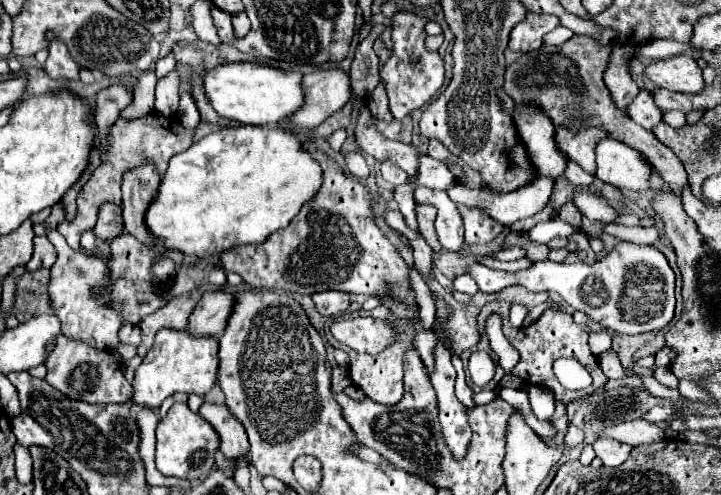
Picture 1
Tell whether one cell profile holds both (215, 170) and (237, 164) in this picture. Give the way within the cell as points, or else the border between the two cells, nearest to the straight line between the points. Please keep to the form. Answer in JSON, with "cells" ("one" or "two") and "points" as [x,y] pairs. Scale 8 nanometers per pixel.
{"cells":"one","points":[[226,170]]}

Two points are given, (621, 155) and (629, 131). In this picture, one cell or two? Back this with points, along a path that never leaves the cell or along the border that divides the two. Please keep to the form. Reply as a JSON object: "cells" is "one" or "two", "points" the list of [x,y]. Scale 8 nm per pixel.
{"cells":"two","points":[[609,137],[620,141],[623,145],[632,146],[633,149],[642,153],[645,156],[645,161],[648,161],[649,165],[652,165],[657,173]]}

